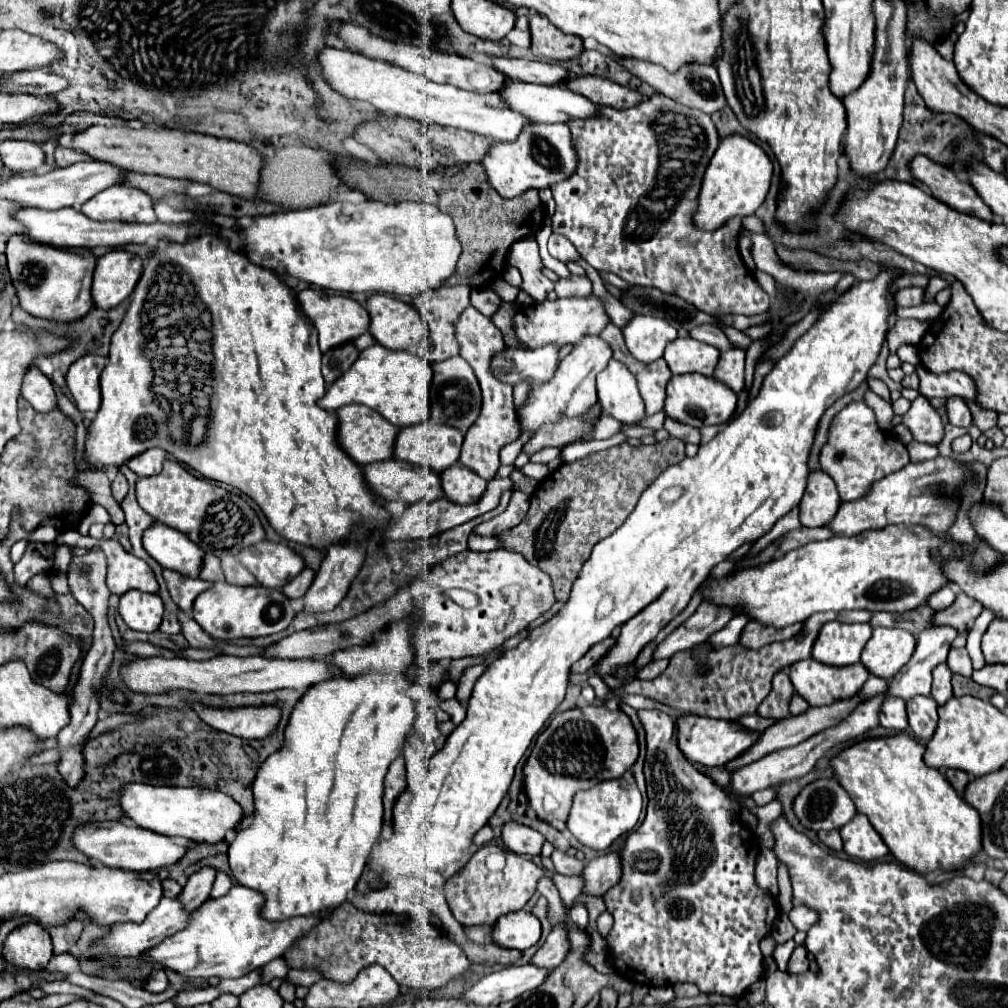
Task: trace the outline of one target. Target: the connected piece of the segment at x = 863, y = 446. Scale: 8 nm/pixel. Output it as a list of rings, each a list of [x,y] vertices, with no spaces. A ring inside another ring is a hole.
[[[852,401],[838,415],[834,415],[828,429],[828,441],[820,451],[820,467],[834,479],[842,501],[862,497],[874,481],[906,467],[908,463],[910,457],[906,445],[896,441],[892,433],[878,427],[874,411],[864,401]]]

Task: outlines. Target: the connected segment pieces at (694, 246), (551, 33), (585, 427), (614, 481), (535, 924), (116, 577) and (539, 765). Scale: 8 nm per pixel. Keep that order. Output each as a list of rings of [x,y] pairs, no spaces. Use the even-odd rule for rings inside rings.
[[[660,93],[630,109],[598,105],[598,113],[602,113],[602,117],[590,117],[590,121],[568,121],[574,131],[572,141],[578,153],[578,169],[570,179],[550,187],[556,201],[556,211],[552,215],[554,231],[566,235],[580,257],[596,271],[610,271],[632,285],[648,285],[678,295],[714,317],[758,315],[768,311],[770,297],[752,277],[738,253],[742,219],[736,217],[712,233],[694,229],[692,217],[698,207],[702,173],[720,143],[710,115],[678,105]]]
[[[534,15],[530,19],[530,33],[532,33],[530,49],[536,57],[548,61],[568,61],[578,57],[578,53],[584,53],[584,45],[580,37],[562,33],[542,15]]]
[[[596,405],[586,417],[576,419],[562,419],[558,425],[544,425],[524,447],[522,451],[528,455],[538,453],[544,447],[564,447],[576,439],[588,437],[594,419],[598,417],[600,405]]]
[[[668,437],[654,445],[632,447],[622,443],[558,467],[532,493],[526,517],[514,529],[500,533],[502,549],[522,553],[532,565],[548,573],[556,599],[564,603],[582,563],[590,557],[590,549],[626,521],[642,491],[658,473],[684,457],[684,443]]]
[[[514,911],[508,915],[502,915],[494,927],[492,927],[492,943],[504,947],[504,949],[518,949],[524,951],[538,943],[540,939],[540,921],[528,913],[528,911]]]
[[[108,539],[100,543],[102,551],[106,553],[108,559],[108,577],[106,585],[110,593],[114,595],[124,595],[128,589],[142,589],[146,593],[156,593],[158,583],[148,567],[146,561],[134,557],[128,553],[118,539]]]
[[[576,707],[558,713],[538,735],[534,751],[524,765],[524,791],[538,819],[566,821],[574,793],[606,779],[622,777],[638,759],[638,737],[628,715],[614,707]]]

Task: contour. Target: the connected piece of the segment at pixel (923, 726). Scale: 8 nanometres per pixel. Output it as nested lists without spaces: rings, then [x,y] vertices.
[[[912,697],[910,701],[906,701],[906,709],[908,709],[908,721],[910,721],[910,729],[914,733],[914,737],[918,739],[930,739],[936,731],[936,709],[938,703],[932,697]]]

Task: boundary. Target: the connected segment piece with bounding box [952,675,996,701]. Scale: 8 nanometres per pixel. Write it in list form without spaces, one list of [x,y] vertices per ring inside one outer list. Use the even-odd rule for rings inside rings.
[[[952,675],[952,687],[954,687],[954,697],[972,695],[972,697],[982,697],[984,701],[988,701],[996,693],[994,689],[986,689],[978,685],[976,681],[972,681],[970,677],[962,677],[962,675]]]

